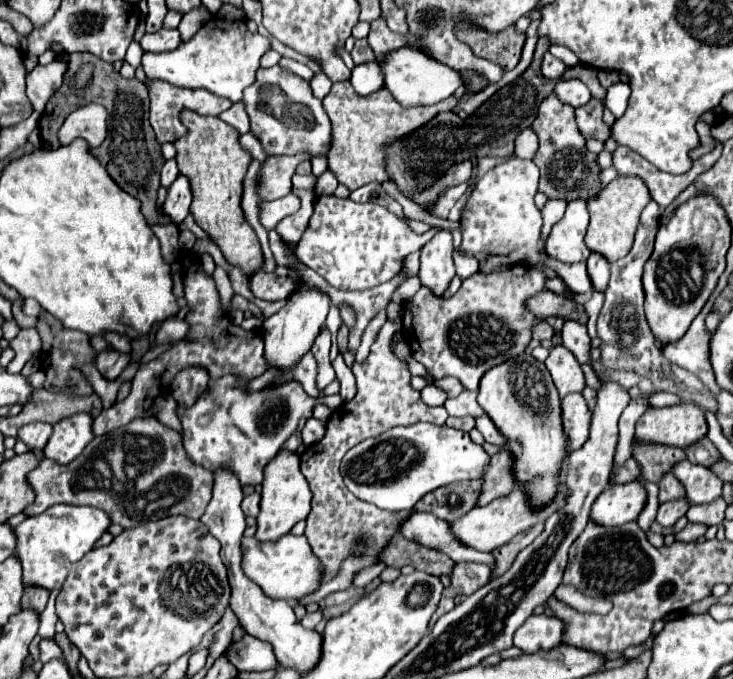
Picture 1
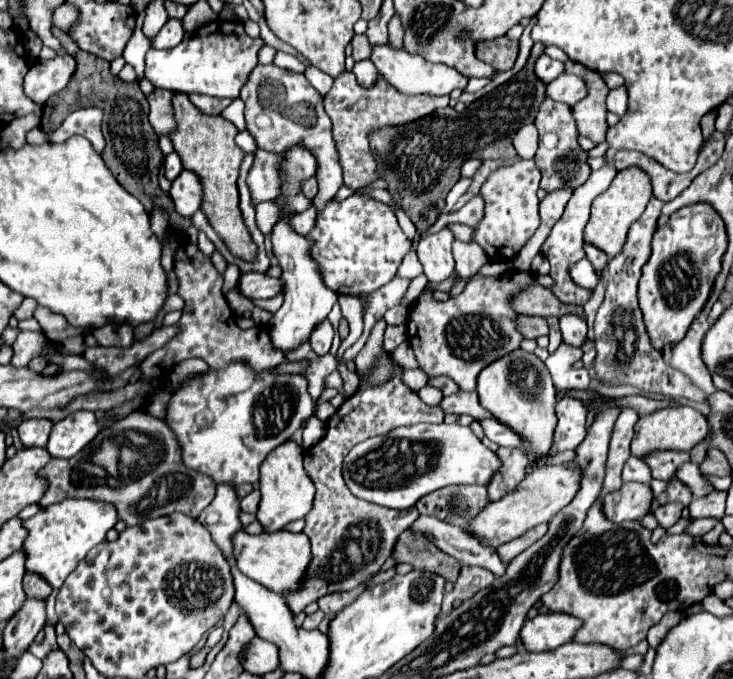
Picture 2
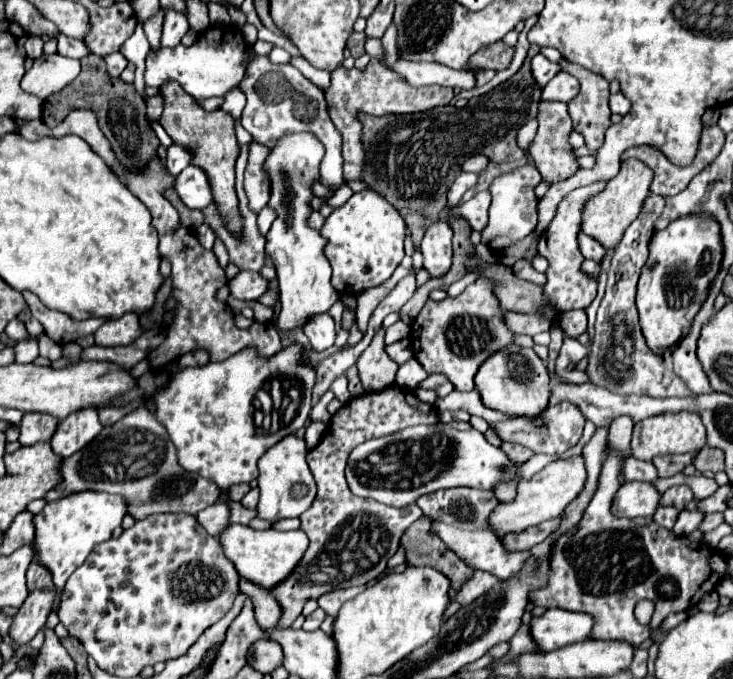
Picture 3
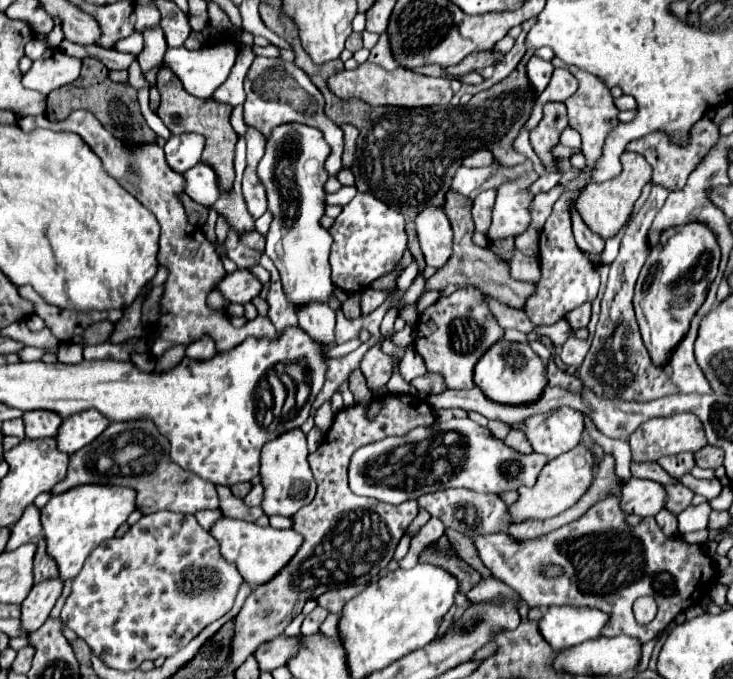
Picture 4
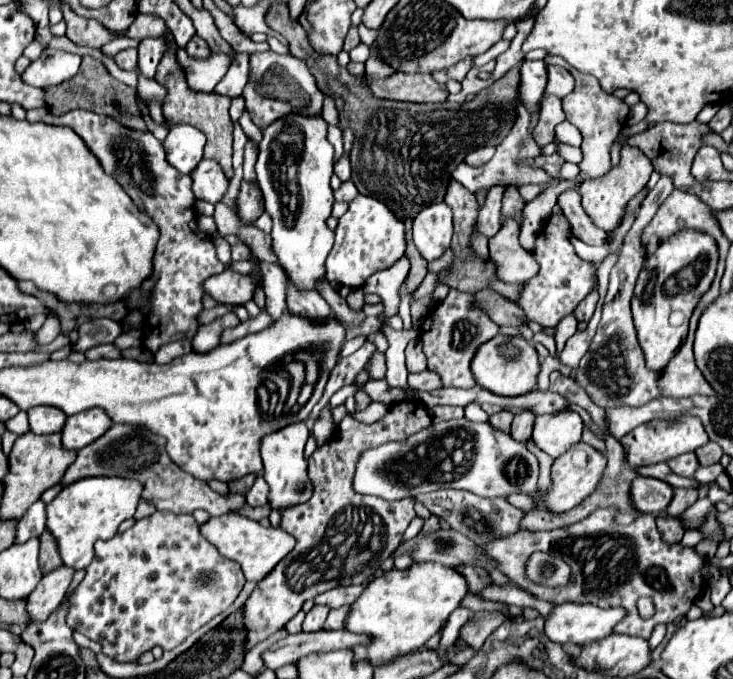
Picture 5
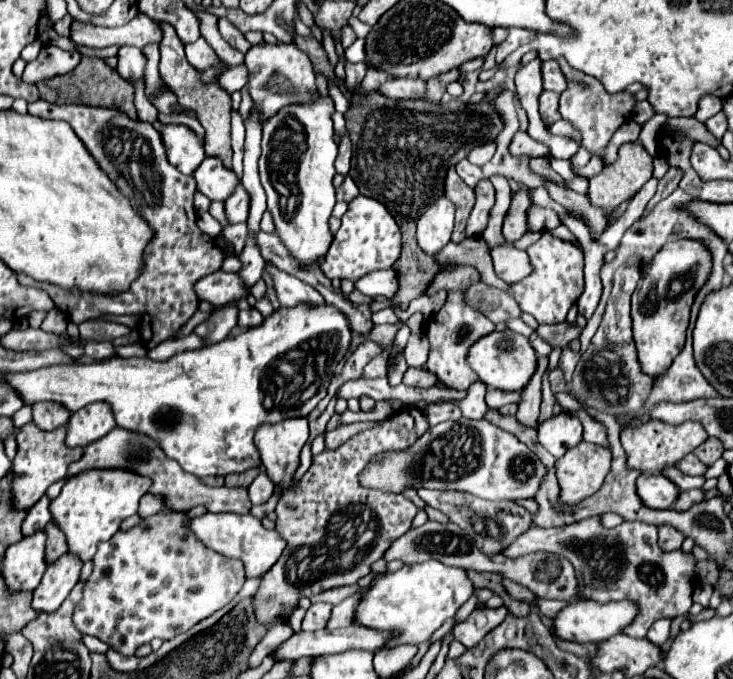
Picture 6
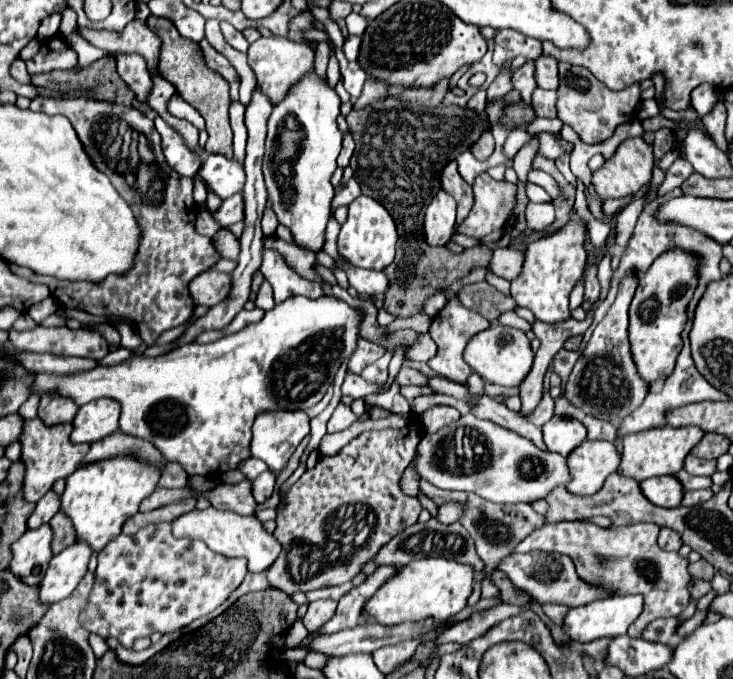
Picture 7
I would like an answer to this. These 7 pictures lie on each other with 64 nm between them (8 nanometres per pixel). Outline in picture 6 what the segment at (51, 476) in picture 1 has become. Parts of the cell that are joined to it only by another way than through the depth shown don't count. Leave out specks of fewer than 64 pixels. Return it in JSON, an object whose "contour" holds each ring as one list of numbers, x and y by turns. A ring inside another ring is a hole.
{"contour":[[114,428,112,432,108,432,108,436,96,440,96,444,88,444,88,448,84,448,84,454,80,460,76,460,70,468,68,468,68,476,72,478,80,472,92,470,92,468,128,468,130,472,136,472,140,476,148,476,152,480,152,488,148,490,150,494,162,496,164,498,164,506,174,510,174,512,188,512,194,506,202,504,208,512,220,514,220,512,234,512,234,514,248,514,250,512,250,498,248,498,248,490,246,488,210,488,206,484,202,484,196,476,184,472,180,468,180,464,176,464,176,460,168,458,160,444,156,444,156,440,152,440,150,436,144,436,140,432,128,432,124,428]]}

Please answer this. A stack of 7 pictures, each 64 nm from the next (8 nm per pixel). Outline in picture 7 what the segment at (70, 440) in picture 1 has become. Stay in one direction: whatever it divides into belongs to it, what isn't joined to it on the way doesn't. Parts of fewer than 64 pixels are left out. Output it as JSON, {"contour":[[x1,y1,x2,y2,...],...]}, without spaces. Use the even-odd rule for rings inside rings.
{"contour":[[94,400,78,408,76,418,72,420,70,440,74,444,96,442,118,430,120,404,116,400]]}

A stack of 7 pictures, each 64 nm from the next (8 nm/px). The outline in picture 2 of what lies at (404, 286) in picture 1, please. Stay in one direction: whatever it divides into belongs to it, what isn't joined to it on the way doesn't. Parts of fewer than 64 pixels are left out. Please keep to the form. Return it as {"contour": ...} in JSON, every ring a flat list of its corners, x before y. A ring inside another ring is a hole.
{"contour":[[421,274,418,277,412,279,407,293,401,301,401,304,408,306,409,304,413,303,424,290,427,284,428,280,424,274]]}

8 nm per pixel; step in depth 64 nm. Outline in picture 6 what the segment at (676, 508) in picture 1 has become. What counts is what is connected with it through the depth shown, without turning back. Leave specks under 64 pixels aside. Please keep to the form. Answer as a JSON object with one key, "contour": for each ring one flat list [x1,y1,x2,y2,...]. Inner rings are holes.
{"contour":[[670,524,658,526,658,534,660,534,660,548,662,550,678,550,684,540,684,534,678,532,676,528,672,528]]}

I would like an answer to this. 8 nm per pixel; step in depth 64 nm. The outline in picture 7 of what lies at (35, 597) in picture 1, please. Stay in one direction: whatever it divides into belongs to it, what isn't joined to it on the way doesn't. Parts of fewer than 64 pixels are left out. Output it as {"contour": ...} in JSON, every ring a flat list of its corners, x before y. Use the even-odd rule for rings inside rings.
{"contour":[[58,512,48,524,50,524,52,534,54,534,54,538,52,538,52,554,60,554,64,548,74,544,72,522,62,512]]}

